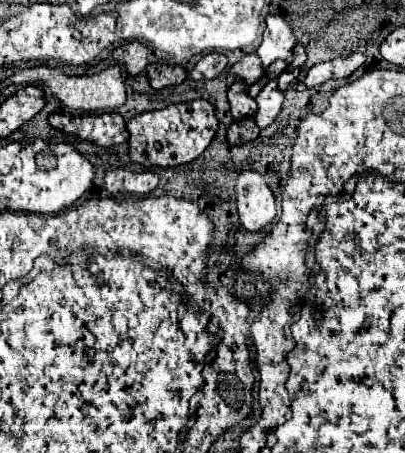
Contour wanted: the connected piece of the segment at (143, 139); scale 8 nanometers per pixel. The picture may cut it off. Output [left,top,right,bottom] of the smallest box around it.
[127,100,217,168]

